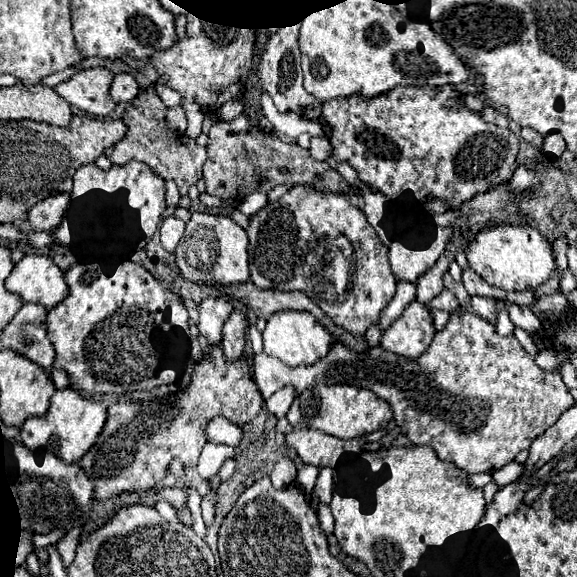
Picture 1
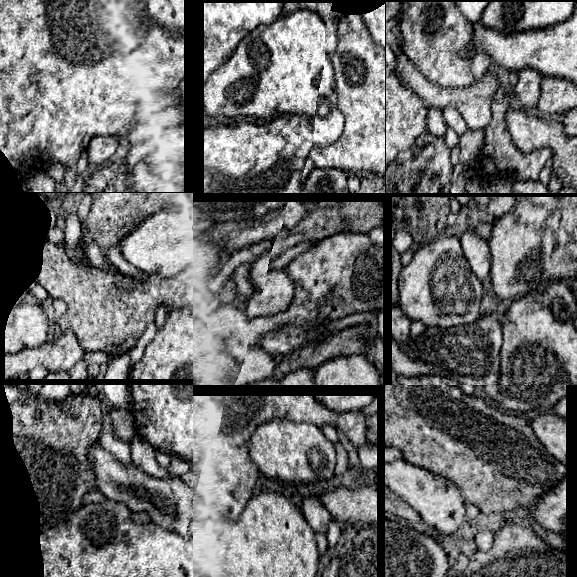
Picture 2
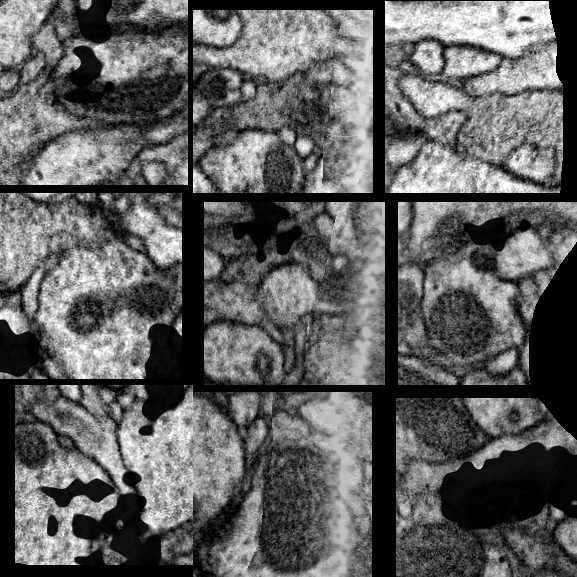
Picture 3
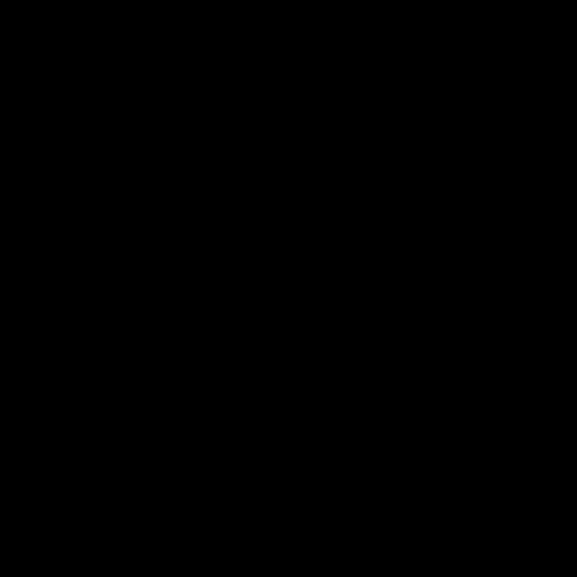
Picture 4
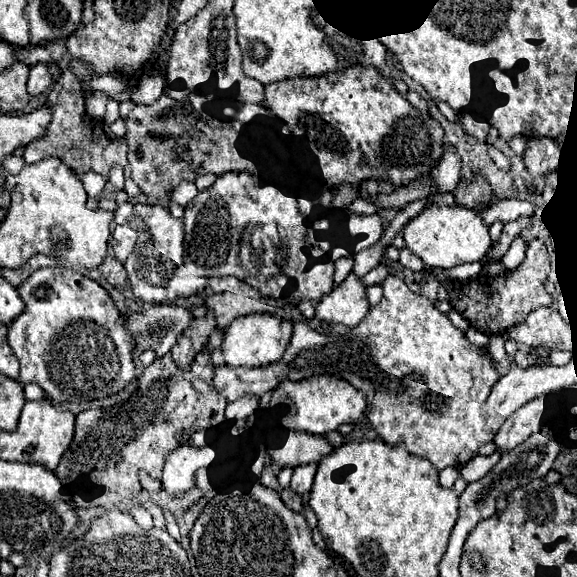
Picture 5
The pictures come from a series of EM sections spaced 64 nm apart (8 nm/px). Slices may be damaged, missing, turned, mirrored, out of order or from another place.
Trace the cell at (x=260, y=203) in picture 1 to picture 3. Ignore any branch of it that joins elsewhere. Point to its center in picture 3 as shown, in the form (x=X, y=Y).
(x=303, y=147)

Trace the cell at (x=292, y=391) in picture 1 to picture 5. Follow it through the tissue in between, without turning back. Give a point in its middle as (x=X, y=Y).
(x=238, y=412)

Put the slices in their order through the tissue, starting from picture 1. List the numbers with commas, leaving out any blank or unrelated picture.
1, 5, 2, 3

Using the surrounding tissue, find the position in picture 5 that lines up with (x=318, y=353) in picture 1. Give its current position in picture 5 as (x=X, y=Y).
(x=283, y=345)

